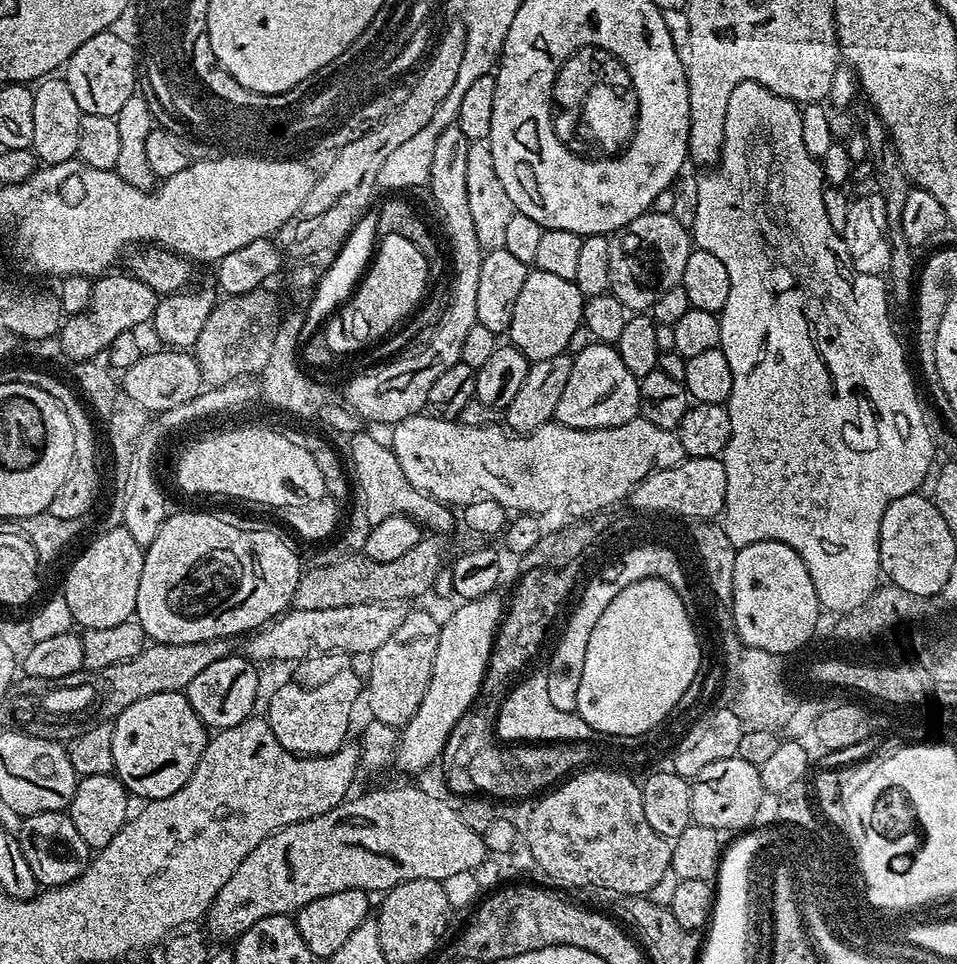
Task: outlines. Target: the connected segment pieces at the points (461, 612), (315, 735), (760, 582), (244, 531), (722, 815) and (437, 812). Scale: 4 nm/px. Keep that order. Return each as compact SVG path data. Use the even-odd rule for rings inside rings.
M500 594L466 600L461 608L440 625L438 650L434 656L432 677L418 710L403 725L394 749L394 760L408 772L420 772L439 761L450 738L450 730L475 705L495 645L496 633L505 617L506 600Z
M355 667L350 670L338 670L332 676L316 682L313 686L305 686L298 682L284 684L268 700L266 719L278 742L288 752L295 752L301 756L328 756L332 752L339 752L345 747L348 736L348 723L352 720L352 711L356 708L356 699L362 696L362 678L357 675Z
M763 540L739 549L734 563L734 586L730 599L732 620L736 623L735 635L749 648L760 651L789 654L796 652L816 632L816 623L820 620L822 609L820 599L814 590L814 582L798 554L782 542Z
M173 511L168 521L158 530L158 538L150 542L144 548L144 561L142 562L142 579L138 581L138 598L134 619L139 622L149 641L157 644L189 644L190 642L206 642L207 640L222 640L236 638L239 632L251 633L261 626L267 625L276 619L292 604L292 595L296 593L296 587L302 575L302 560L296 557L296 552L276 532L268 528L239 528L212 512L176 512Z
M734 755L722 758L722 762L710 762L710 766L698 770L691 786L690 810L695 823L722 830L725 834L736 834L756 824L760 800L765 791L760 781L759 767L744 761L742 757Z
M376 788L373 792L355 796L331 808L326 814L279 828L258 842L258 846L254 846L254 850L242 858L242 866L230 874L230 882L218 890L206 913L207 931L224 940L220 942L232 942L247 928L254 926L254 922L267 916L295 914L310 902L326 898L326 894L338 894L342 890L355 888L369 894L383 894L396 884L414 878L442 882L450 878L450 874L458 874L461 870L476 872L481 867L478 862L470 862L468 850L482 846L483 835L470 830L470 826L462 822L459 811L451 808L446 801L439 800L434 793L424 788Z

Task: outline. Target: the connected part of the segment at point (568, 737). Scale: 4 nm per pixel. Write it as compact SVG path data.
M544 678L522 680L508 693L506 710L497 714L496 734L501 741L550 744L564 741L592 742L597 739L598 734L592 729L590 722L586 722L586 718L580 716L579 712L558 710L553 705Z

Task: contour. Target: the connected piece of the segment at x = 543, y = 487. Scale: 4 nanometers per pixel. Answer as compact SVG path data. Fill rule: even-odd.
M427 414L411 416L403 419L402 422L393 425L391 429L392 440L390 439L390 447L398 458L399 465L402 466L403 473L406 474L412 485L416 486L428 496L434 497L435 500L442 501L449 506L463 508L470 502L486 501L488 499L498 502L503 508L510 512L518 514L531 514L546 516L550 512L564 514L572 520L582 519L591 516L596 512L601 512L607 508L619 505L618 502L624 501L631 495L633 489L637 487L652 472L658 469L669 469L670 466L676 466L681 463L686 457L682 450L682 442L679 433L674 430L663 430L662 427L654 425L652 422L647 422L646 419L639 416L631 419L630 422L624 422L620 426L604 427L604 428L574 428L566 427L564 424L558 424L555 421L548 421L530 433L515 434L507 431L501 425L484 425L482 427L466 426L465 423L459 420L436 419Z

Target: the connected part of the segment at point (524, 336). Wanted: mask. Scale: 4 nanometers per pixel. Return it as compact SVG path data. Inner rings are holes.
M529 271L526 282L522 282L518 302L514 302L514 314L510 314L507 339L530 362L565 355L569 351L568 343L575 338L576 331L581 331L585 299L575 280Z

